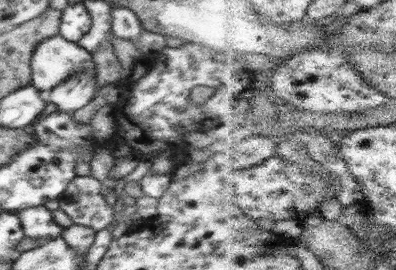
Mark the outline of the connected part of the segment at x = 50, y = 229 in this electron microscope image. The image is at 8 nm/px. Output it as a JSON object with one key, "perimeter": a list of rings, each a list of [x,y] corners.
{"perimeter":[[[44,206],[19,210],[16,215],[19,216],[25,237],[29,239],[40,239],[40,244],[43,244],[53,238],[62,237],[64,228],[55,223],[52,212]]]}

